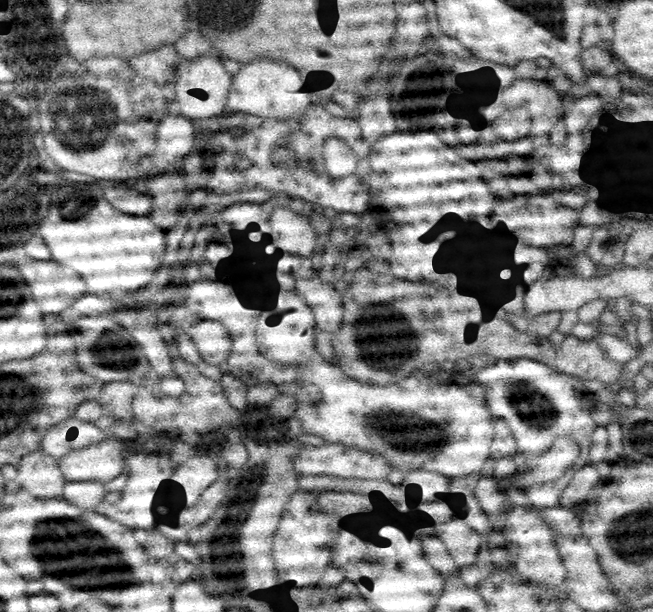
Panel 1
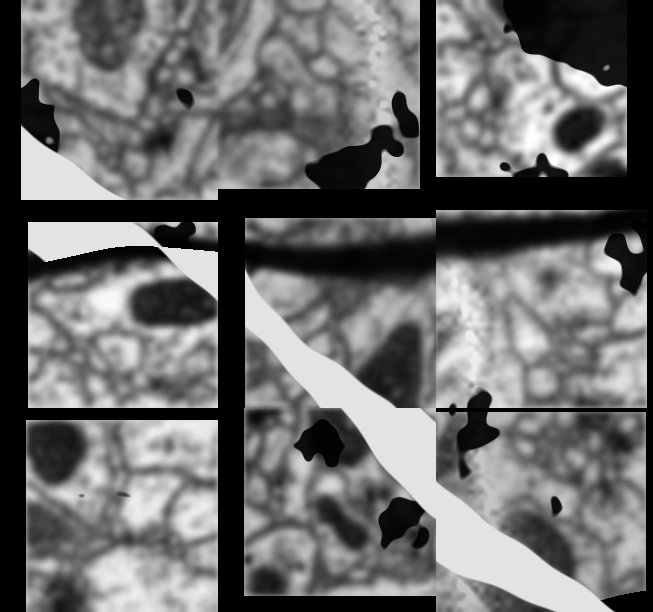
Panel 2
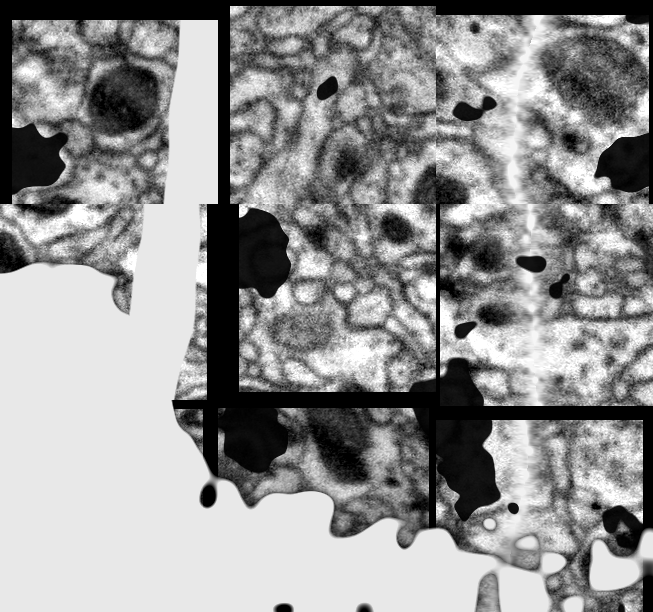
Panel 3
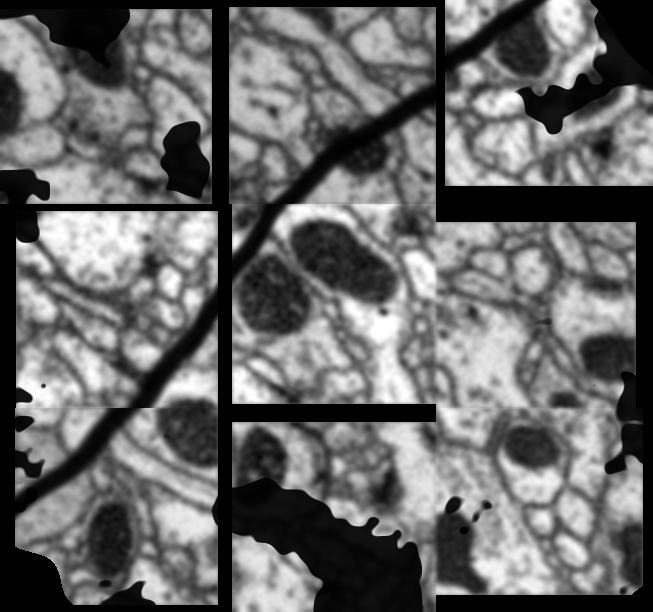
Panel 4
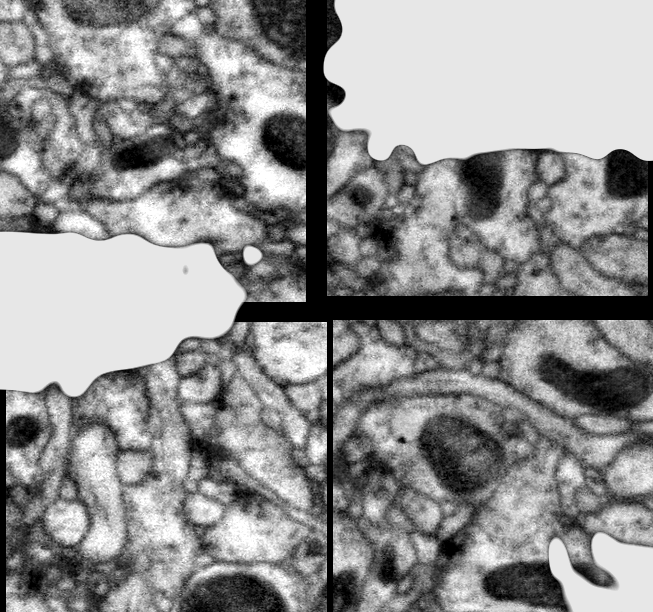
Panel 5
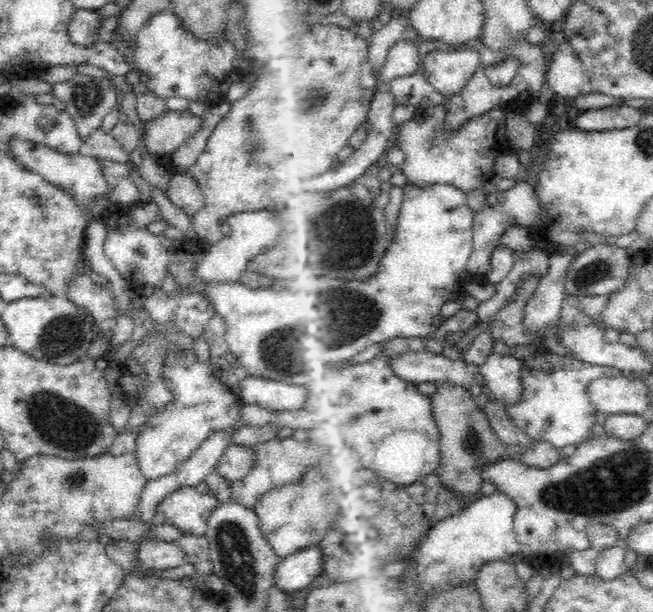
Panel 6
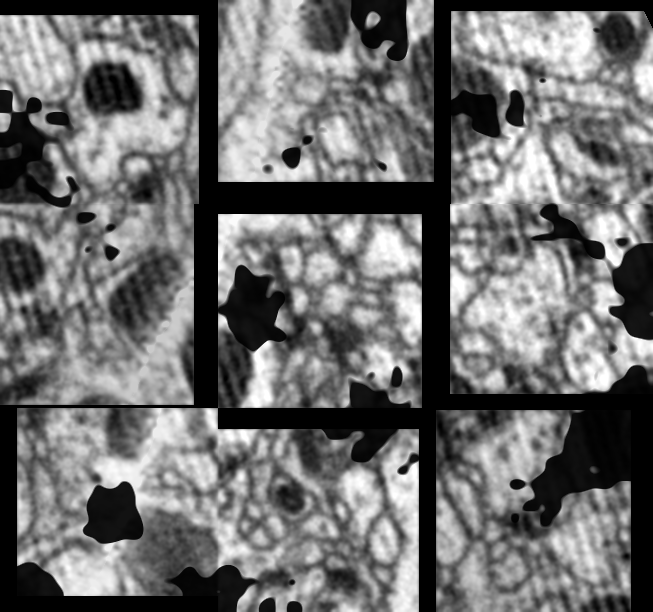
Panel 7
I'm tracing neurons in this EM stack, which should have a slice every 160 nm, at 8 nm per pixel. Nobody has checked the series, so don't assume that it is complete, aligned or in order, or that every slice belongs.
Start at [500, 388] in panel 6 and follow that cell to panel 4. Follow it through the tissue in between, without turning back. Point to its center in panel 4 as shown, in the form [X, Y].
[274, 161]

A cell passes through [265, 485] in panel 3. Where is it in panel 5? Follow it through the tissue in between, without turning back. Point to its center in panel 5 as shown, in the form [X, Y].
[426, 513]

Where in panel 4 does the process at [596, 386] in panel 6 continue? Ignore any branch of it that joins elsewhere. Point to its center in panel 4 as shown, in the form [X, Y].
[197, 35]

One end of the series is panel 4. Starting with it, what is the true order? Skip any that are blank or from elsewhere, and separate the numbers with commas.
4, 6, 1, 2, 3, 7, 5

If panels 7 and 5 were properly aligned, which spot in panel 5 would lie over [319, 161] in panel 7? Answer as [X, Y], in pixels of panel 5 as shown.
[426, 287]

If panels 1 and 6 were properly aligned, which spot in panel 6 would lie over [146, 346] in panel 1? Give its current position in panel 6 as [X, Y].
[575, 262]

